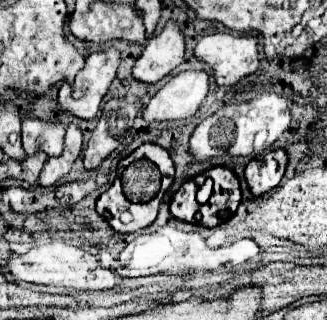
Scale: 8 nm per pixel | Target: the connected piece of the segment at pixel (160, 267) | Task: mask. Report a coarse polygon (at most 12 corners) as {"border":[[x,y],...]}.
{"border":[[171,226],[137,236],[119,276],[181,276],[259,254],[251,244],[211,250],[199,232]]}

